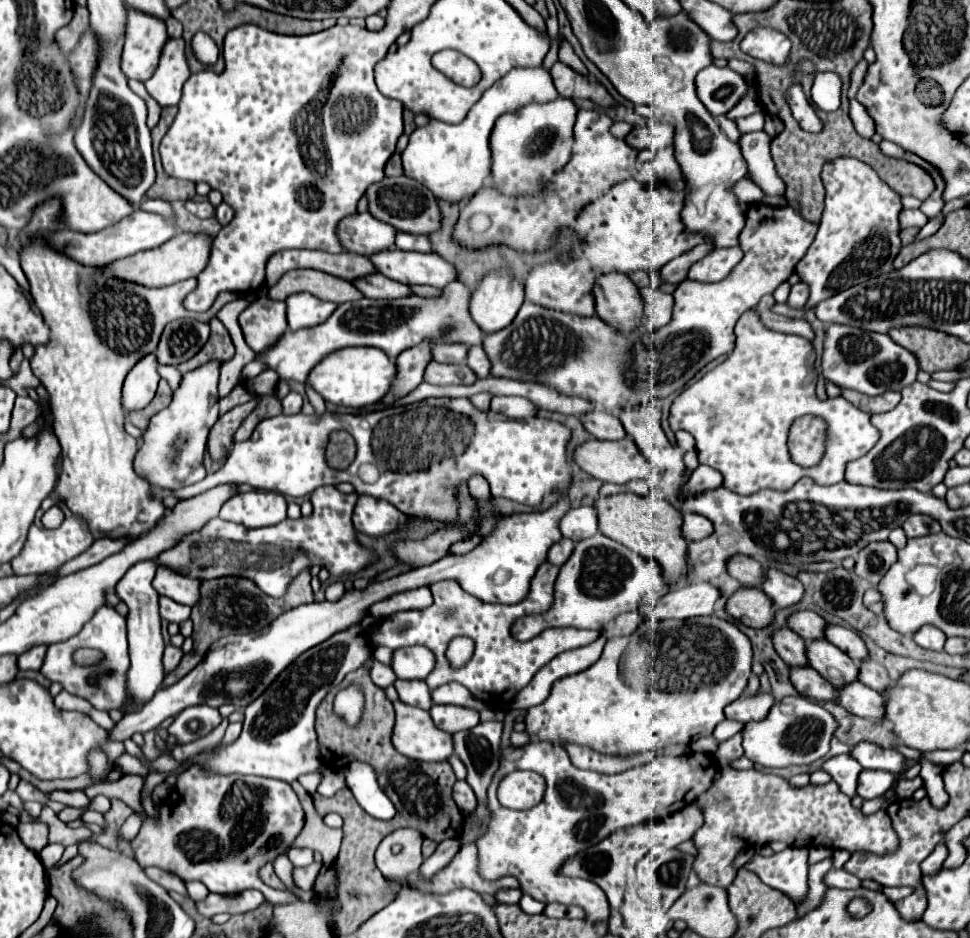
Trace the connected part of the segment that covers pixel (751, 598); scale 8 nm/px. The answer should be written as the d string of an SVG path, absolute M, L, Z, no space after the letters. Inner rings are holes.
M738 588L728 596L726 610L750 628L766 628L774 622L772 600L760 588Z

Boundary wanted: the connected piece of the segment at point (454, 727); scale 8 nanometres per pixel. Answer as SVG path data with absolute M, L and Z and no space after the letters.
M450 704L448 706L432 706L430 716L432 716L434 724L448 734L470 730L480 722L478 712L472 712L472 710L466 710L460 706L450 706Z

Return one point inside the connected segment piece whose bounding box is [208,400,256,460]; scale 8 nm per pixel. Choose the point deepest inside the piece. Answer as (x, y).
(220, 440)

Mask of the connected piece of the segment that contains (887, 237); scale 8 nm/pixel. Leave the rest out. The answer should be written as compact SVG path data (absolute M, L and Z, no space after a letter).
M848 156L832 158L822 168L822 182L826 188L826 208L818 224L818 234L796 266L802 282L810 286L808 308L872 276L888 274L902 248L898 226L900 196L870 164Z

